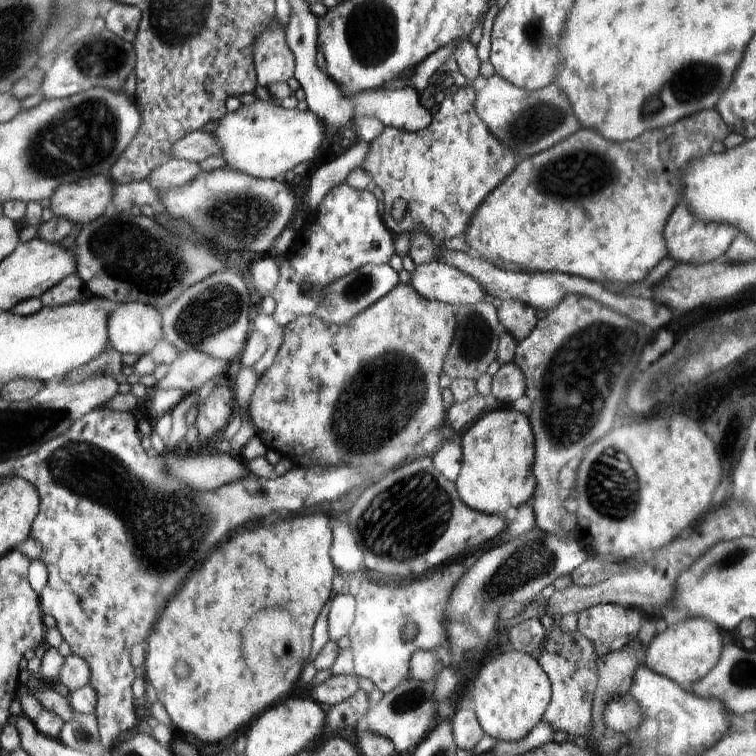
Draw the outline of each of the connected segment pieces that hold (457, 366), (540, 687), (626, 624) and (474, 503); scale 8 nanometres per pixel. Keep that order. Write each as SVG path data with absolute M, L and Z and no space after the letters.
M486 301L458 307L455 317L456 330L450 350L444 358L443 372L451 379L463 378L476 381L482 374L486 374L488 366L496 360L500 337L507 331L499 321L497 309Z
M511 647L505 649L497 658L488 660L470 682L469 697L474 701L478 722L485 734L498 741L517 741L524 738L540 721L551 699L551 682L536 659L526 652L518 652Z
M608 603L595 604L579 612L576 631L586 636L592 642L596 654L601 657L605 654L616 652L616 650L622 650L624 646L628 646L637 640L638 631L644 623L644 620L641 618L642 616L640 616L638 610L632 607Z
M507 406L490 410L490 412L482 414L474 426L470 426L466 432L462 433L459 444L463 457L460 474L456 479L456 488L458 488L460 500L466 506L470 506L472 510L484 512L484 514L504 516L508 508L517 508L534 496L536 478L534 478L532 467L536 450L534 434L532 434L528 417L524 413Z

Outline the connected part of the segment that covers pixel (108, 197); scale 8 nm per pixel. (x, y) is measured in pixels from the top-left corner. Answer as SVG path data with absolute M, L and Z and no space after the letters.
M104 175L66 182L53 193L50 208L56 216L76 225L89 225L105 214L106 206L112 201L113 184L114 181Z

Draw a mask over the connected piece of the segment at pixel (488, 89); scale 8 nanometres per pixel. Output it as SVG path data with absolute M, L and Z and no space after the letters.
M492 74L488 78L478 75L470 85L475 90L475 109L478 116L498 139L498 142L508 146L520 158L525 159L526 157L538 154L561 140L568 138L570 134L574 134L574 132L582 127L574 116L570 101L555 82L540 90L524 90L514 86L514 84L504 80L504 78L500 78L498 75Z

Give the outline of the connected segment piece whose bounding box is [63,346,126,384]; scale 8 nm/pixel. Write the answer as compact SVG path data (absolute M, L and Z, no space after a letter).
M110 346L102 352L100 357L94 358L88 365L70 372L63 378L63 381L64 384L72 384L86 382L91 378L98 378L98 376L112 376L114 380L122 382L122 380L126 380L122 376L123 366L122 353Z

